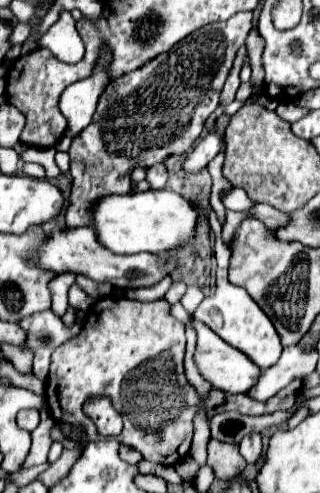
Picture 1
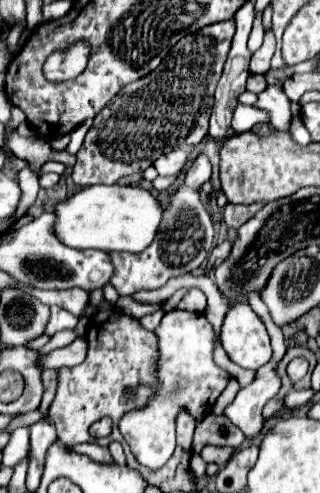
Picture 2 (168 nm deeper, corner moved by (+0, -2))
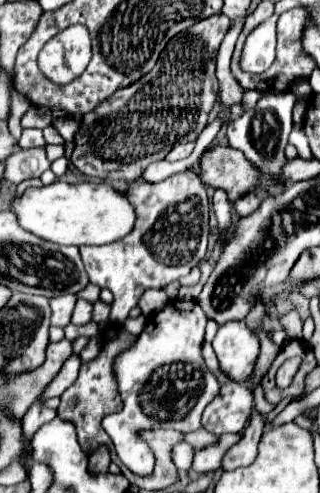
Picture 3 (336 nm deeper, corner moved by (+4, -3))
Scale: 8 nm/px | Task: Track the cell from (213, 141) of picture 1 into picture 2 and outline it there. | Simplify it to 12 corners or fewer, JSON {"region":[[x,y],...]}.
{"region":[[194,160],[162,202],[144,252],[108,254],[120,296],[156,290],[200,268],[214,242],[200,188],[210,160]]}

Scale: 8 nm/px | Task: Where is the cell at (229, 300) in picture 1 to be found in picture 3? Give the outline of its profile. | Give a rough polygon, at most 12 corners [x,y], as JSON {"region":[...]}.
{"region":[[246,321],[224,323],[212,347],[222,371],[244,381],[260,339]]}

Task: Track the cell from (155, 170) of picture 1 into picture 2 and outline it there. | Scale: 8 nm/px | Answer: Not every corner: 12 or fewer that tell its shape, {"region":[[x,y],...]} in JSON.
{"region":[[172,150],[154,166],[160,176],[176,174],[186,160],[186,150]]}

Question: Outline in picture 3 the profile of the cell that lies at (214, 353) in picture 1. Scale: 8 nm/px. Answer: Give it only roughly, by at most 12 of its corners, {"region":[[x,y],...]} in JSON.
{"region":[[170,301],[116,357],[124,409],[104,417],[120,461],[152,475],[140,433],[200,429],[220,391],[206,315]]}

